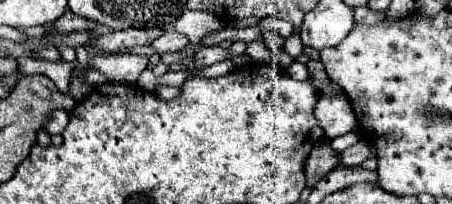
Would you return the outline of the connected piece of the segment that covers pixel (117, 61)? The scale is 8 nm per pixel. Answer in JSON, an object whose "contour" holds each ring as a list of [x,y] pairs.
{"contour":[[[78,48],[78,60],[70,66],[86,66],[92,64],[94,70],[104,72],[112,82],[118,84],[136,84],[138,74],[148,66],[148,56],[134,54],[112,54],[112,56],[96,56],[88,58],[86,48]]]}

